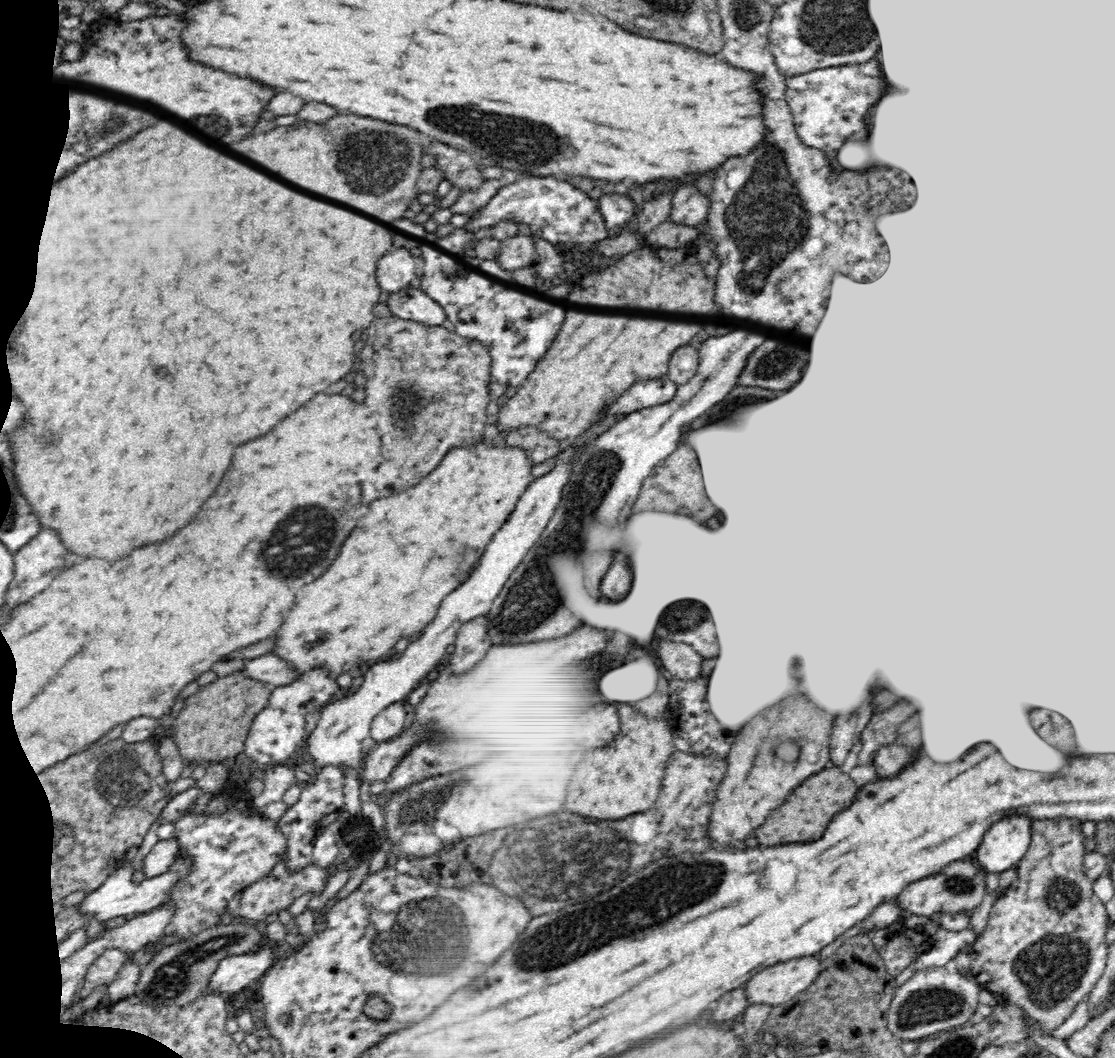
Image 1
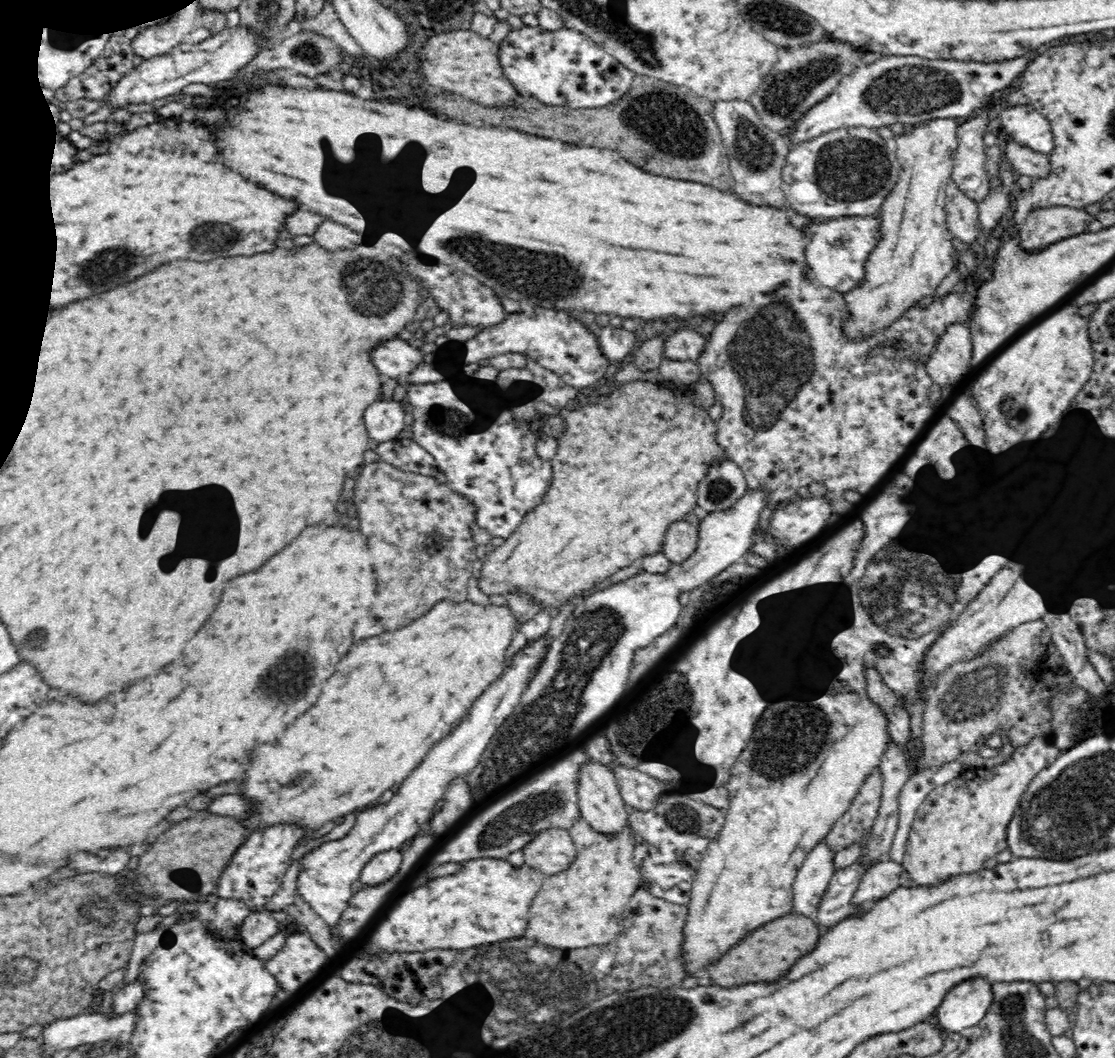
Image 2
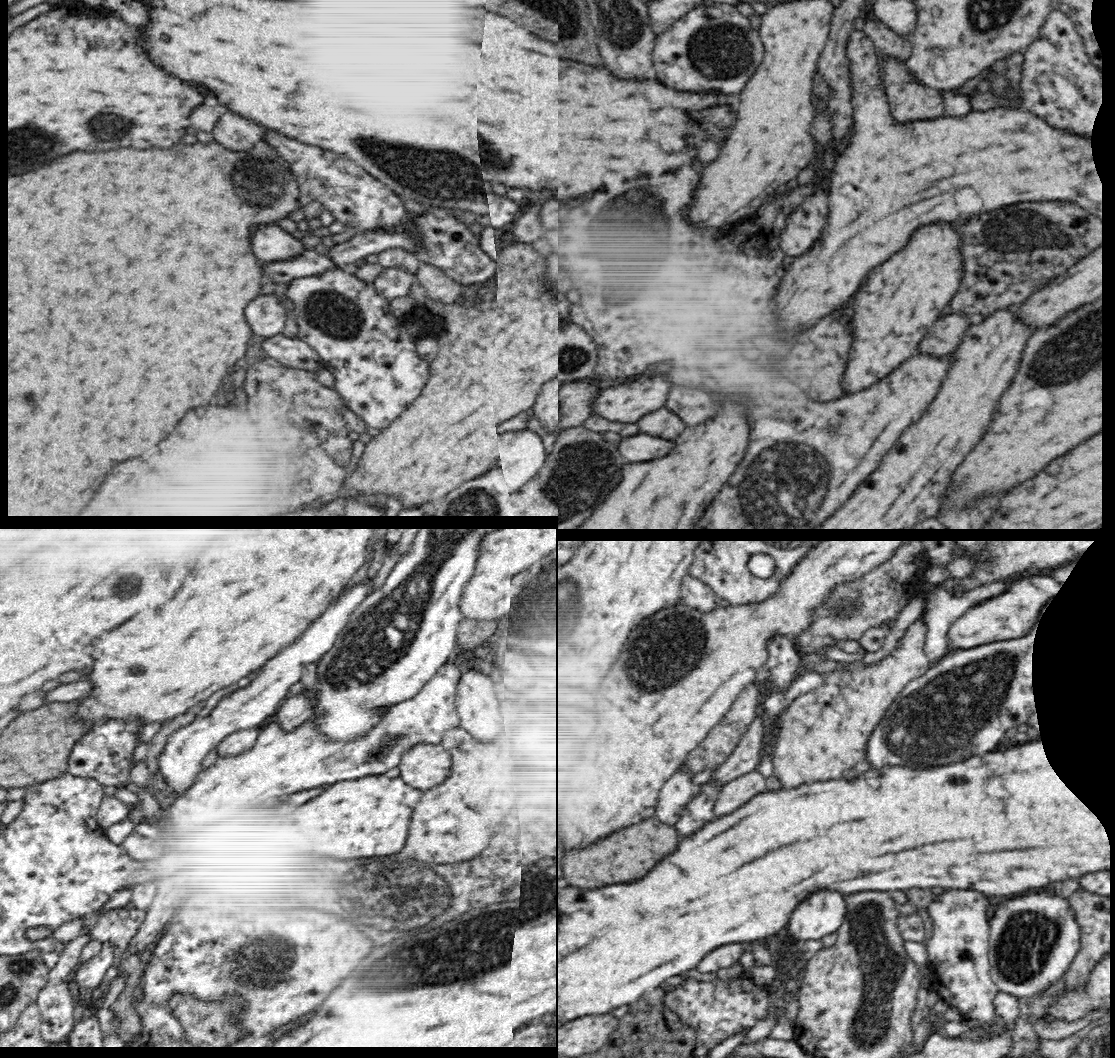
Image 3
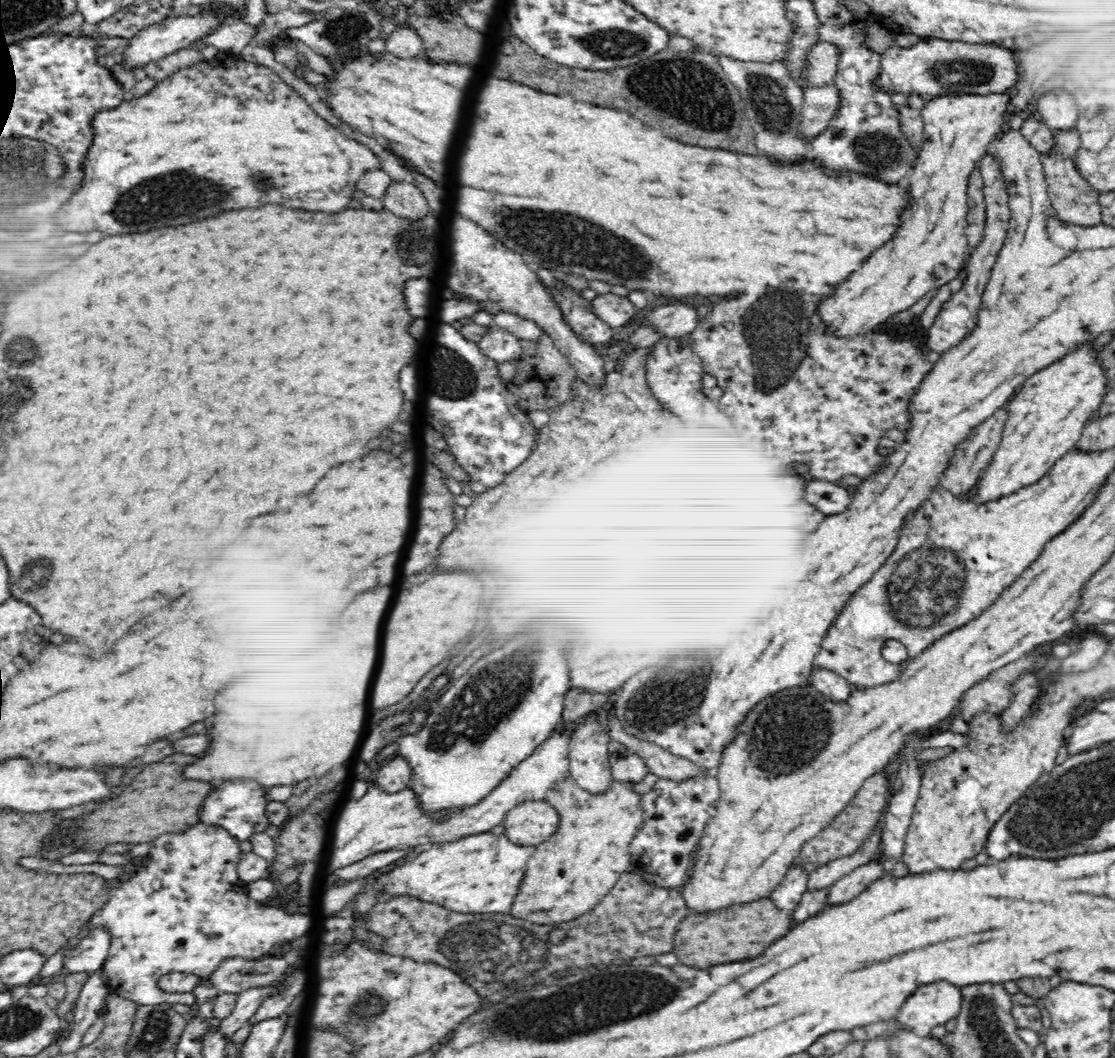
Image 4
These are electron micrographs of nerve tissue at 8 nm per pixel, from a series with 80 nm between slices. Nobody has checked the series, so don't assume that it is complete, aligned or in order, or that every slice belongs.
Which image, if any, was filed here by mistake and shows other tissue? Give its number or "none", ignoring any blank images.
none

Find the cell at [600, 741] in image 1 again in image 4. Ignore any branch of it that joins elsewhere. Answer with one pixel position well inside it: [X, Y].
[530, 824]

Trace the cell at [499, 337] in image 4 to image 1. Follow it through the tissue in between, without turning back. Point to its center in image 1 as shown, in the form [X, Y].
[518, 252]

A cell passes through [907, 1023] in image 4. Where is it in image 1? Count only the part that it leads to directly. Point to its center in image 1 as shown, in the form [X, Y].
[1001, 850]

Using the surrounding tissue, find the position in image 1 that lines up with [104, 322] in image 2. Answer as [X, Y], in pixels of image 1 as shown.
[111, 187]

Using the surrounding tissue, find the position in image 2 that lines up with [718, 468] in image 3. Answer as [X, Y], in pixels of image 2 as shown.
[842, 563]

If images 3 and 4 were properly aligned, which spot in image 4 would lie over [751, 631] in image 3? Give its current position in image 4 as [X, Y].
[880, 715]

